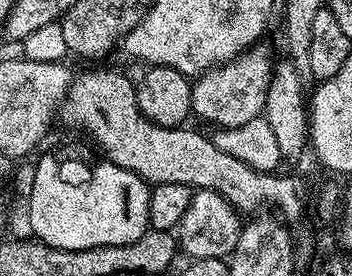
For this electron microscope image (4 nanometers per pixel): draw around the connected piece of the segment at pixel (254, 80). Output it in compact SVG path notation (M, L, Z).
M256 44L246 54L238 54L233 60L215 66L194 79L191 88L191 112L197 119L208 122L214 128L239 128L249 120L260 117L269 92L273 57L263 44Z

